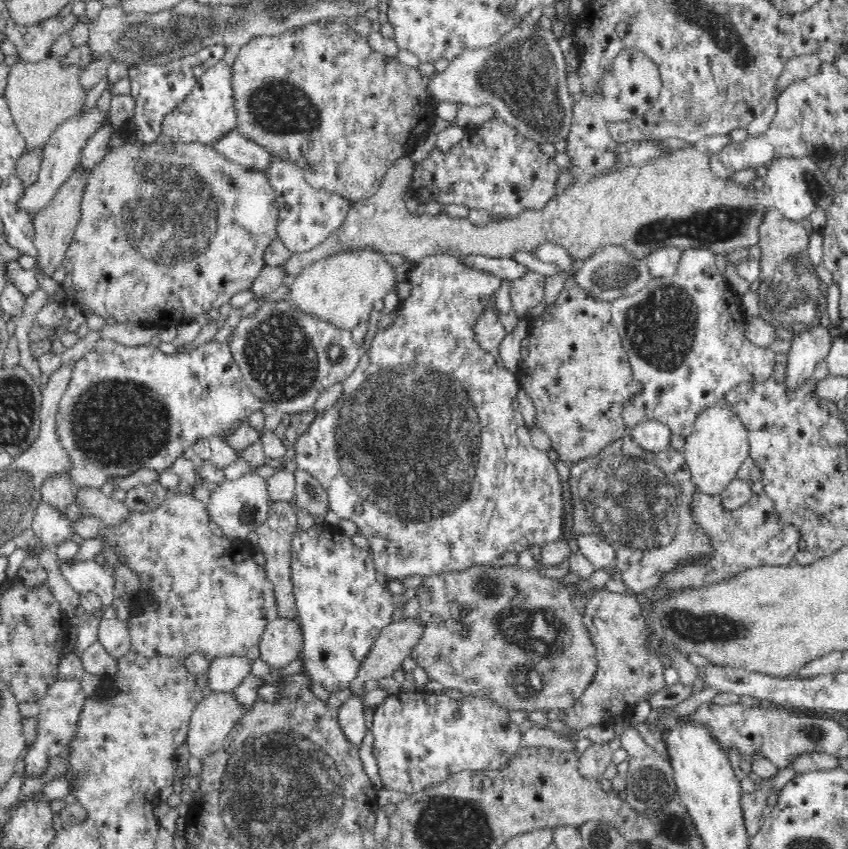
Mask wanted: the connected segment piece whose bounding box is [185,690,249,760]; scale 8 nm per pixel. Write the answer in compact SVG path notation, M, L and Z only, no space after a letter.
M206 691L202 702L199 702L191 716L189 731L186 738L191 756L202 759L208 755L217 754L224 746L231 729L242 720L246 714L246 705L240 702L234 691Z

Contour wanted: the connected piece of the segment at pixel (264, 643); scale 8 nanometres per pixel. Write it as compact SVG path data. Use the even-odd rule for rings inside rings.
M276 617L264 629L258 644L260 658L270 668L281 668L300 658L302 623L296 617Z

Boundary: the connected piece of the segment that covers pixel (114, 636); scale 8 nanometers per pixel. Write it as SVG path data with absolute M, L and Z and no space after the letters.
M102 618L98 623L97 638L113 659L131 650L127 621Z

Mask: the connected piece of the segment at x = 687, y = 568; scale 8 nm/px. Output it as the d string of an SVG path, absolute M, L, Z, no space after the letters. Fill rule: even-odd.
M697 488L691 496L691 514L696 526L706 534L706 545L709 545L711 551L701 559L698 554L689 556L664 571L653 587L641 594L645 608L650 604L660 604L662 600L668 600L672 594L716 584L755 566L793 564L801 535L794 524L785 522L778 515L774 499L765 492L753 494L741 507L726 509L721 493L708 494Z

